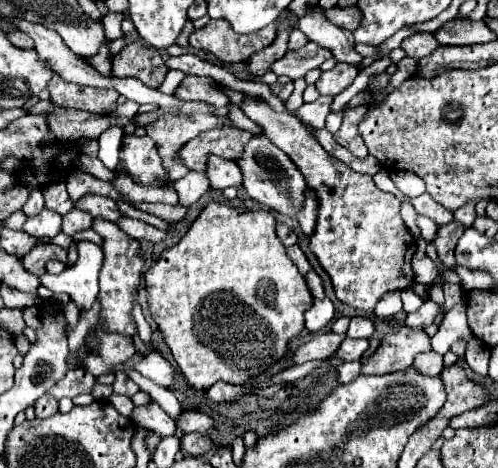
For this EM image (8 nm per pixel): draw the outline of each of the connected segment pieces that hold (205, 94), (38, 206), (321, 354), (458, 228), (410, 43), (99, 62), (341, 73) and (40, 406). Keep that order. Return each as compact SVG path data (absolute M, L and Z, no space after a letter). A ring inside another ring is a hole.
M187 75L173 93L173 97L183 101L201 101L213 107L229 103L229 99L219 91L217 81L213 81L211 77L195 77L195 75Z
M35 189L35 191L31 191L31 195L29 195L29 199L27 199L25 207L23 207L23 213L25 213L27 217L33 217L33 215L37 215L37 211L41 211L43 207L45 207L43 193L41 193L41 189Z
M319 333L311 341L297 347L297 351L291 357L291 363L299 365L299 363L315 361L315 359L329 359L337 351L343 337L345 335L337 335L337 333Z
M451 221L447 225L441 225L439 231L437 231L435 247L437 247L439 261L445 265L447 271L455 271L455 255L453 255L453 251L455 251L459 235L463 235L463 231L465 231L465 225L459 223L459 221Z
M417 33L401 43L403 51L413 59L423 59L423 57L431 55L437 49L437 45L439 43L437 43L433 33Z
M101 47L99 55L93 55L93 59L85 59L85 61L89 61L89 65L95 71L109 77L109 71L111 71L111 51L109 51L109 47Z
M337 63L331 71L321 73L315 87L319 89L321 95L339 95L353 83L355 77L357 77L357 67L347 63Z
M43 395L37 399L37 403L33 405L35 407L35 415L37 419L47 419L47 417L53 417L53 413L59 411L59 403L55 397L51 395Z

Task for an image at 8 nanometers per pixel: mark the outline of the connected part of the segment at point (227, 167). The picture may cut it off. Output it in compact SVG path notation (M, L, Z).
M209 155L207 177L209 177L213 189L241 187L241 171L239 171L237 163L231 159L221 159L217 155Z

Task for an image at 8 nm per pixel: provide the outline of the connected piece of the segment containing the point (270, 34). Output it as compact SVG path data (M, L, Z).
M285 11L275 23L267 25L261 31L249 33L249 35L237 35L227 21L209 21L203 29L195 29L189 35L189 45L197 49L205 49L213 53L223 63L241 63L249 55L269 47L277 35L277 27L283 19L289 19L289 13Z

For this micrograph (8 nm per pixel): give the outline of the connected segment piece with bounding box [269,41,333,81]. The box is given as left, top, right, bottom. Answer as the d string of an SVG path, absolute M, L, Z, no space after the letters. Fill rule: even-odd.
M309 41L305 47L301 47L297 51L287 51L281 61L277 61L277 63L273 63L273 67L269 67L269 71L273 71L279 77L285 75L291 81L295 81L295 79L305 77L307 71L317 69L323 61L327 61L331 57L333 55L329 55L327 49Z

